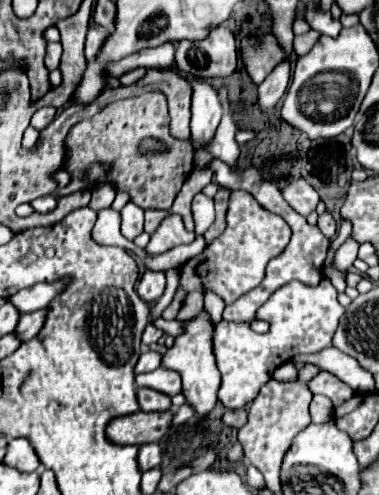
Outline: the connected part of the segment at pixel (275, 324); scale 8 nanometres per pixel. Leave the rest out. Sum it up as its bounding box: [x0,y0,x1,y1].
[214,278,344,410]

